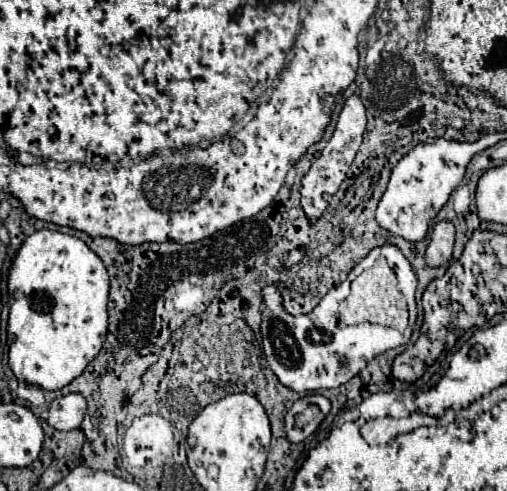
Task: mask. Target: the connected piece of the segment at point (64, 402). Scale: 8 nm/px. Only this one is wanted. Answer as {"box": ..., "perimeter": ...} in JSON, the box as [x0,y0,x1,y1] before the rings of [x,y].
{"box":[46,393,86,431],"perimeter":[[[70,393],[50,403],[46,421],[58,431],[72,431],[82,423],[84,413],[86,413],[86,399],[80,393]]]}

